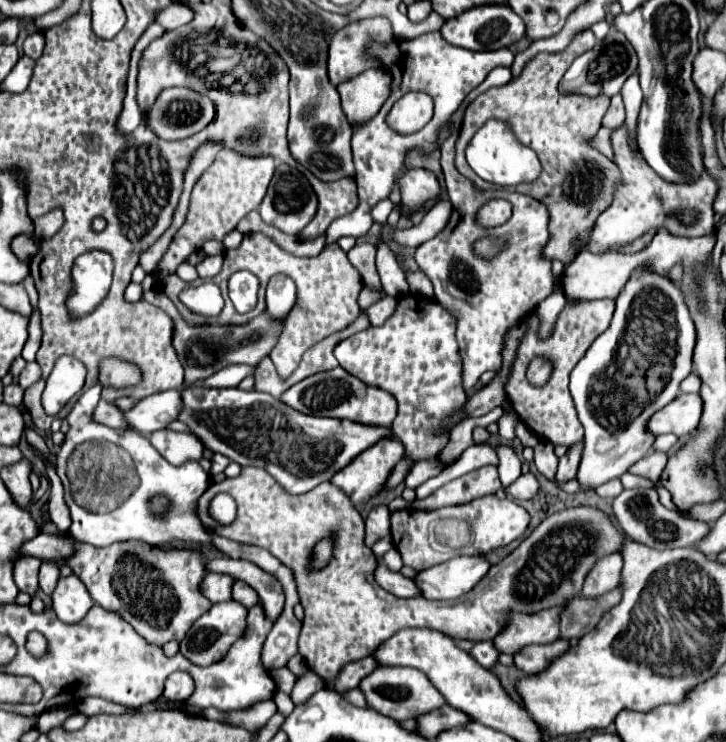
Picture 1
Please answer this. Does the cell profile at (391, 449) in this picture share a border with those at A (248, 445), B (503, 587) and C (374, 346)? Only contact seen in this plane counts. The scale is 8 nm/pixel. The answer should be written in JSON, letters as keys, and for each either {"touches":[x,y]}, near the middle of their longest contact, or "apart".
{"A":{"touches":[358,454]},"B":{"touches":[345,493]},"C":{"touches":[400,441]}}

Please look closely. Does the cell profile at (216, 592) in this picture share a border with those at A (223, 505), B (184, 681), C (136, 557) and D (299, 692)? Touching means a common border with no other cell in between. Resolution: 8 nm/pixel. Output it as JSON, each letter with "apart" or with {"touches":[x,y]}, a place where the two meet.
{"A":"apart","B":"apart","C":{"touches":[202,593]},"D":"apart"}

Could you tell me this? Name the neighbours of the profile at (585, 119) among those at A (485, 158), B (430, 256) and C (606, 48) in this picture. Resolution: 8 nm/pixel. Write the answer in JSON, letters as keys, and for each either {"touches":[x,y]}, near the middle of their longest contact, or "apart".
{"A":{"touches":[527,146]},"B":{"touches":[548,222]},"C":{"touches":[576,92]}}

